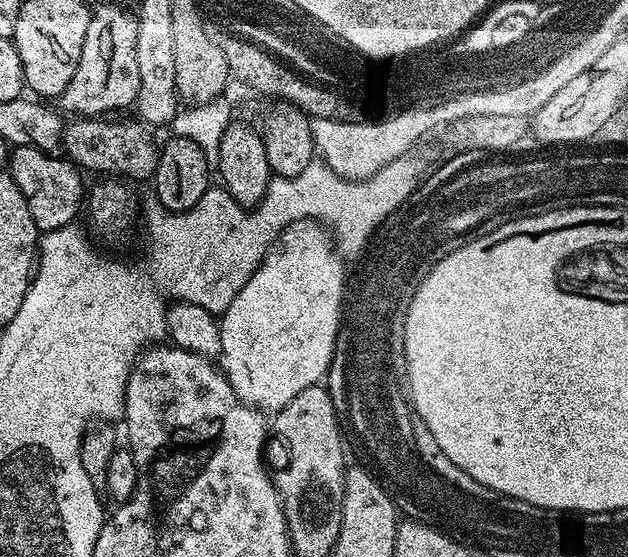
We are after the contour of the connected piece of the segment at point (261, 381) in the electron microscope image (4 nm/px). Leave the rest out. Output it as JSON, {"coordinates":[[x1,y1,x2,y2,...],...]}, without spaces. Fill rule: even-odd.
{"coordinates":[[312,220,293,222,280,235,272,249,268,251,264,258,264,263,252,273,250,280,246,280,246,284,238,292,238,296,234,296,230,308,224,310,222,317,219,319,220,335,222,336,222,348,220,349,222,366,228,375,228,383,232,385,234,392,245,404,255,406,261,412,278,411,286,404,290,404,290,400,294,400,294,396,298,396,298,392,306,392,306,388,317,385,327,375,328,368,332,365,332,354,336,350,336,332,340,328,342,303,346,297,346,278,344,282,343,261,345,262,345,259,334,249,329,233,323,225,317,224]]}

